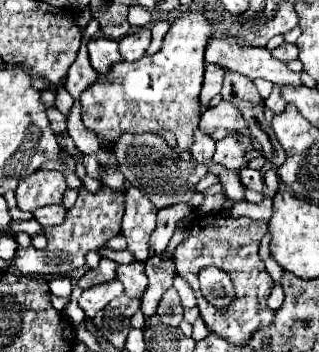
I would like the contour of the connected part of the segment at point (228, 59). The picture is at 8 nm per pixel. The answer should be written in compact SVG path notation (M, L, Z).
M213 39L205 51L205 61L215 63L227 71L241 73L249 79L261 77L279 85L283 83L303 85L301 73L289 71L283 61L277 61L267 49L259 49L259 47Z

